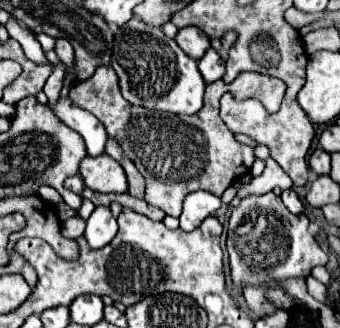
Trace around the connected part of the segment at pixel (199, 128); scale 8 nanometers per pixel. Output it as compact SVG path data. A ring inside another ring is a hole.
M98 66L96 74L70 88L74 106L92 112L122 146L124 154L136 164L146 178L146 202L164 210L168 216L178 216L182 200L194 190L210 190L220 196L236 176L242 178L254 164L254 148L240 144L218 114L220 96L228 90L222 80L206 86L206 102L194 116L174 116L168 112L132 106L120 94L116 72L110 66Z

